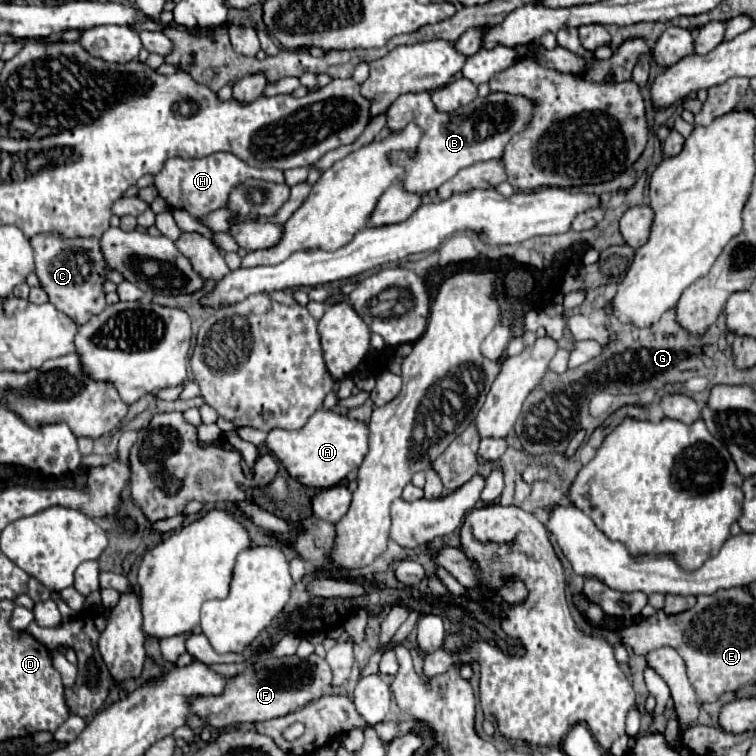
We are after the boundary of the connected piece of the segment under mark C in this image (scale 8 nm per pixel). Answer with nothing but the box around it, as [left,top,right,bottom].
[30,232,110,324]

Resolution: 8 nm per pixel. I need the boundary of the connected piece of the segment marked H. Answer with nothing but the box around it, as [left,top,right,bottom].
[154,152,284,220]

